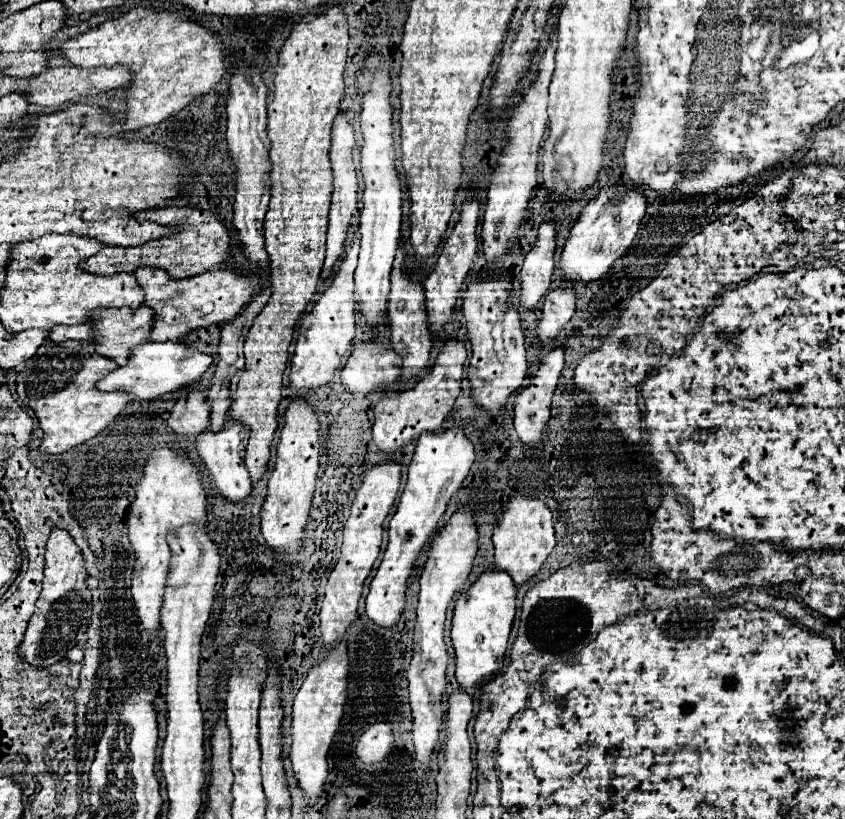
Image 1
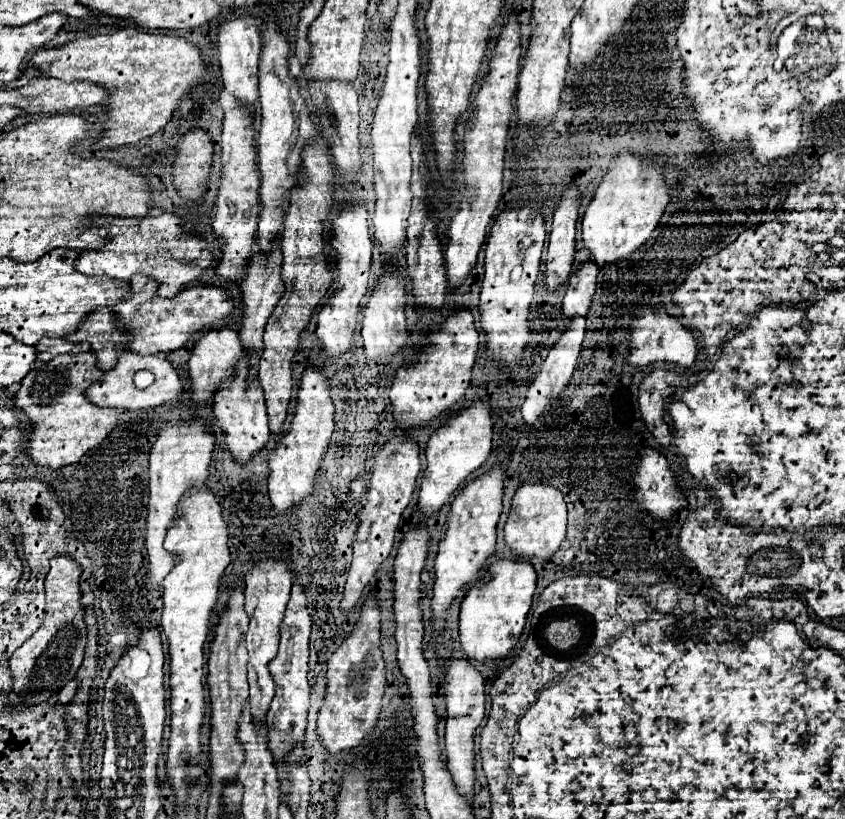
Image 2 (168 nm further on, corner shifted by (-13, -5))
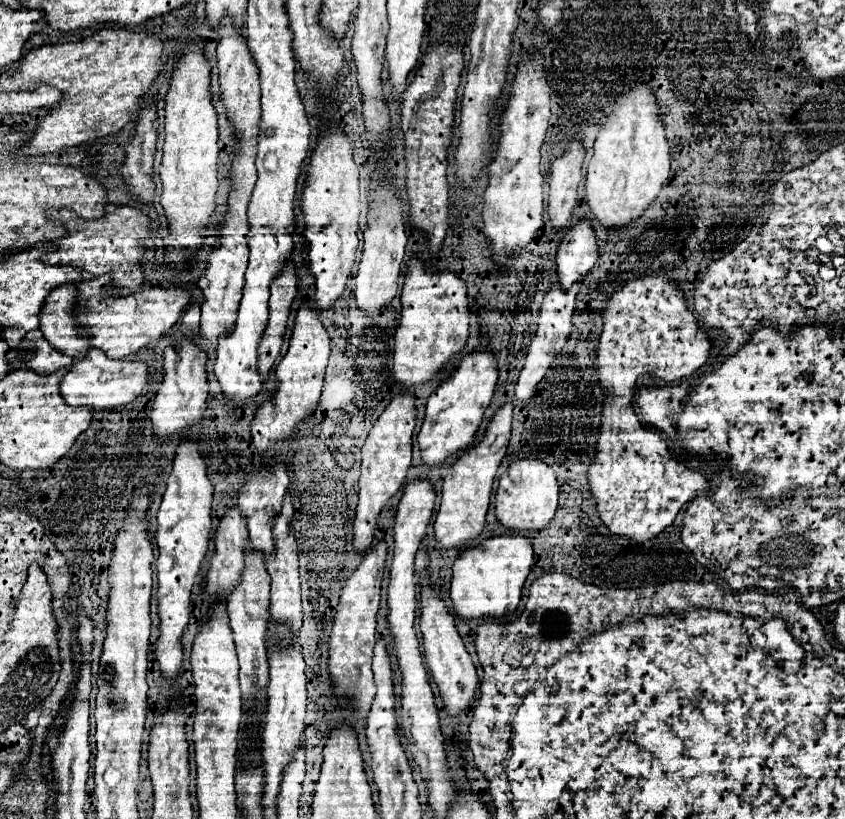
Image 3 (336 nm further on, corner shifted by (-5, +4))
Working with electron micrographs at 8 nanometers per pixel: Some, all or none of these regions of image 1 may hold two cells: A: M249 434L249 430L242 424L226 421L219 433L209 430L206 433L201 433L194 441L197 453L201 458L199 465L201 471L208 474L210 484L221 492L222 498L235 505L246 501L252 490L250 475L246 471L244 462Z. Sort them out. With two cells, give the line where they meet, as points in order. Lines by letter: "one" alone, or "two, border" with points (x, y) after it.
A: one

